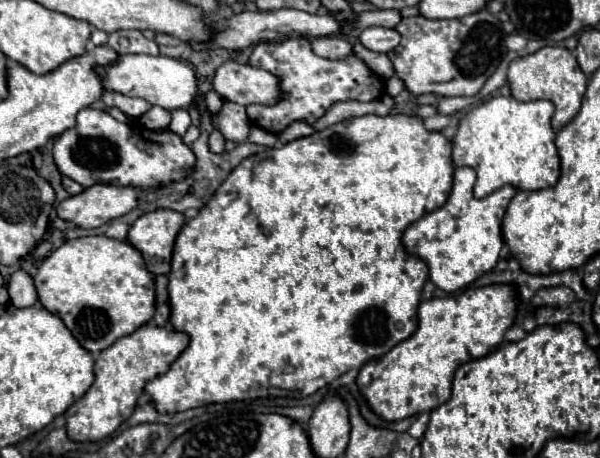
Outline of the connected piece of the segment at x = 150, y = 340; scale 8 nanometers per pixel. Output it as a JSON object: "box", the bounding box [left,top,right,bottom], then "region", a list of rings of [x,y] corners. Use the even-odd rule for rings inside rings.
{"box":[65,324,189,442],"region":[[[143,324],[133,334],[119,338],[115,344],[99,352],[95,360],[95,382],[87,390],[87,394],[71,404],[65,412],[67,418],[67,434],[77,442],[97,442],[111,436],[135,410],[137,400],[143,394],[145,384],[167,372],[167,368],[175,362],[175,358],[189,346],[189,336],[185,332],[177,332],[173,328],[161,328],[157,324]]]}

